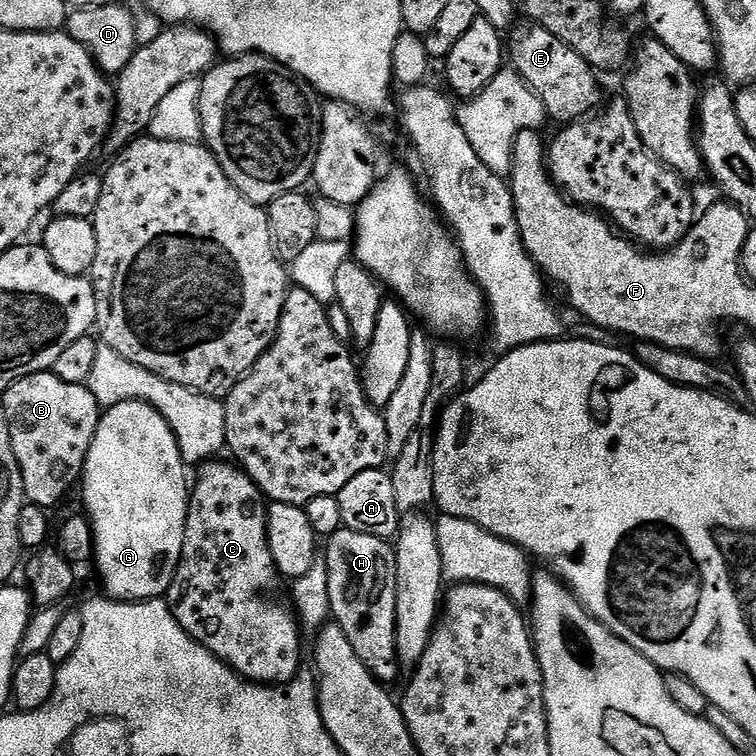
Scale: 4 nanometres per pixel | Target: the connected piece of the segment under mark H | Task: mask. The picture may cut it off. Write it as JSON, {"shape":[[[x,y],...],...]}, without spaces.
{"shape":[[[345,527],[327,537],[326,544],[331,619],[350,638],[354,654],[362,658],[362,666],[377,680],[392,686],[402,671],[396,649],[395,547],[382,538],[374,538],[374,534],[358,534],[358,530]]]}

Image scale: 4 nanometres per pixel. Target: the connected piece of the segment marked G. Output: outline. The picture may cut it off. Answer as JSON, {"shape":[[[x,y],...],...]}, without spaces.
{"shape":[[[127,400],[118,406],[107,409],[100,417],[100,425],[94,434],[94,442],[90,442],[90,450],[86,454],[84,463],[84,475],[82,477],[82,489],[84,488],[84,508],[92,525],[92,542],[94,545],[94,565],[100,571],[104,579],[104,588],[109,597],[121,602],[135,602],[137,600],[158,600],[167,597],[170,586],[174,582],[174,574],[178,570],[178,562],[182,558],[182,546],[184,545],[184,531],[186,530],[186,518],[188,517],[188,502],[190,499],[190,476],[182,454],[178,450],[178,442],[174,438],[174,430],[162,418],[162,414],[154,406],[150,406],[141,400]]]}

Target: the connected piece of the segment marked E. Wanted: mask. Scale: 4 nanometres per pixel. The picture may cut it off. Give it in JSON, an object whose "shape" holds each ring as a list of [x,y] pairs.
{"shape":[[[531,22],[517,23],[506,36],[506,60],[511,71],[517,72],[532,87],[534,94],[538,94],[538,98],[544,104],[545,113],[551,119],[553,116],[558,122],[557,125],[571,124],[573,120],[589,115],[601,103],[600,84],[596,81],[597,73],[586,62],[586,58],[582,58],[582,54],[566,46],[566,42],[554,38],[554,34],[550,34],[550,30],[542,26]]]}

